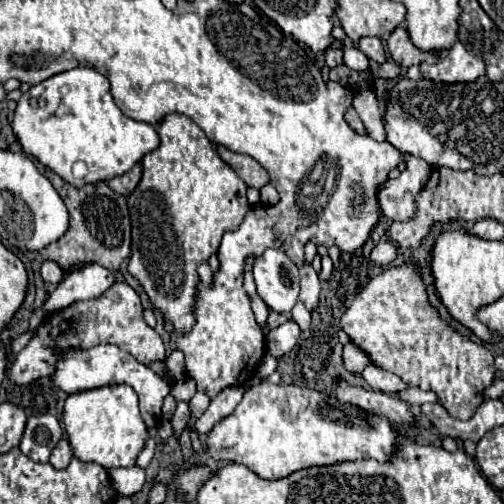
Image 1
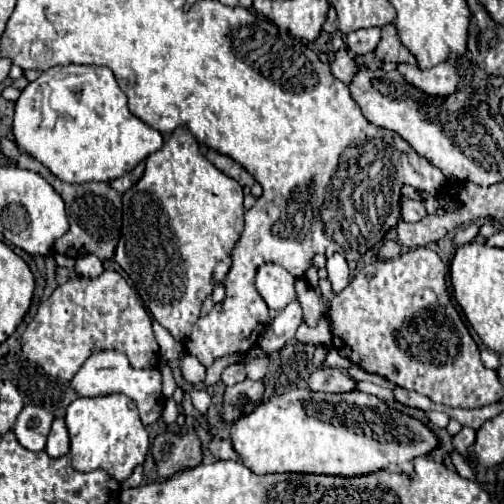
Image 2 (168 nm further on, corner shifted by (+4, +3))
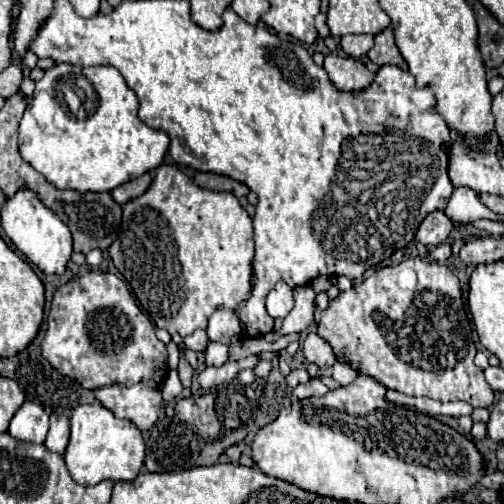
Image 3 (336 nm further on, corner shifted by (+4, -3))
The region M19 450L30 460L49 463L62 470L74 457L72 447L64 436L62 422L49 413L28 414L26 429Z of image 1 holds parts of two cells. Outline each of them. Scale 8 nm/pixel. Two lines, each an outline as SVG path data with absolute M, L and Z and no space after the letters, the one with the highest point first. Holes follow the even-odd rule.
M34 411L34 416L28 414L19 450L34 462L49 463L50 453L64 438L60 420L49 413Z
M64 438L58 442L58 445L56 445L54 450L50 453L49 464L55 469L62 470L69 466L73 457L72 447L69 441Z

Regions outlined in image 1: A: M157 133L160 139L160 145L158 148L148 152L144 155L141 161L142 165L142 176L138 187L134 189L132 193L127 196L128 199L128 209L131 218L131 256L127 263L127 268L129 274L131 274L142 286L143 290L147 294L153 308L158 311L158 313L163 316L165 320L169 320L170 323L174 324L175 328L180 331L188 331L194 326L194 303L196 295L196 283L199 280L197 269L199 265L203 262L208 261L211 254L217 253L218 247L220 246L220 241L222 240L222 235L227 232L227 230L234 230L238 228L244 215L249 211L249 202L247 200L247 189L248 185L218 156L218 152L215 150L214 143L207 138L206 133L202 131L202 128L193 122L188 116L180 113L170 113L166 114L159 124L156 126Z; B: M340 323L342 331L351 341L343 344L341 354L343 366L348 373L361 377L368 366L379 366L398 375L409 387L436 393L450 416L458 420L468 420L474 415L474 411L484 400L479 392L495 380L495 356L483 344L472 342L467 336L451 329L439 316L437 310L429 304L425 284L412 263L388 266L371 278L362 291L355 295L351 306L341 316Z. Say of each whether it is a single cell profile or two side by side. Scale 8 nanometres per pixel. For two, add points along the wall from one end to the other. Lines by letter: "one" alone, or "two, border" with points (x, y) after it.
A: one
B: two, border (351, 342), (353, 341), (369, 357), (373, 364)

